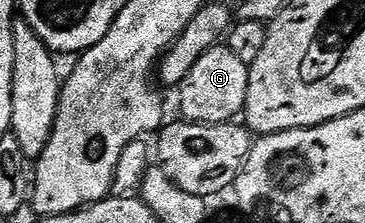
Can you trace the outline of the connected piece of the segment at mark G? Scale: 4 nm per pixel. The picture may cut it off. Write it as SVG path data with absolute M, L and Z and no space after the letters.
M226 46L205 50L205 54L197 58L197 66L189 70L177 88L182 119L192 124L226 124L234 121L242 113L247 101L250 73L249 65L241 62L241 58L237 58L237 54L233 54L233 50Z

